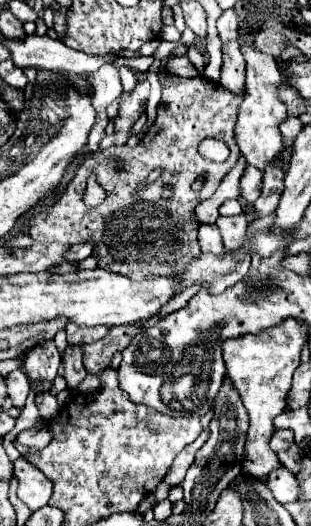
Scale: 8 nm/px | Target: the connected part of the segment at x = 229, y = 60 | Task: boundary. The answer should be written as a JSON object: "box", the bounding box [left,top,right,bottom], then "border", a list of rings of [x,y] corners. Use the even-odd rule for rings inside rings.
{"box":[220,42,246,94],"border":[[[238,42],[224,44],[222,56],[224,56],[224,64],[222,64],[220,84],[224,88],[228,88],[228,92],[238,94],[244,88],[244,66],[246,66],[246,62],[240,54],[240,44]]]}

